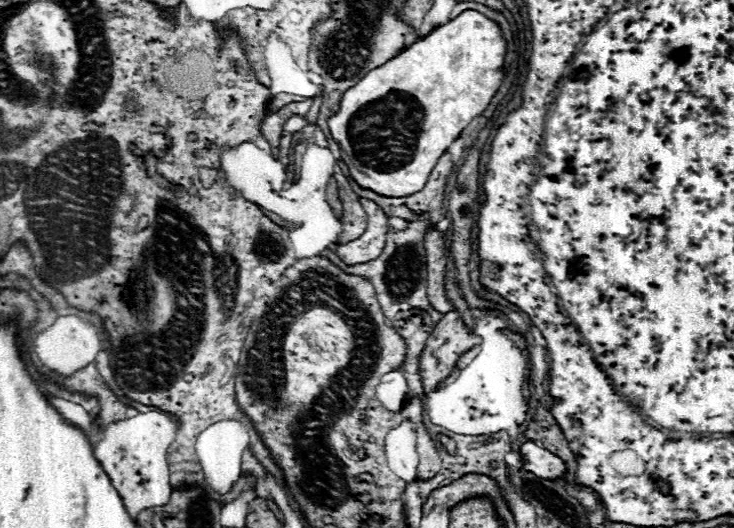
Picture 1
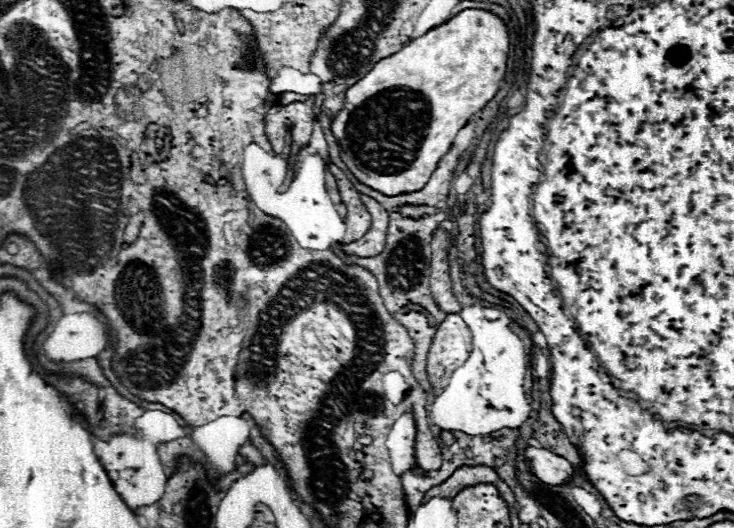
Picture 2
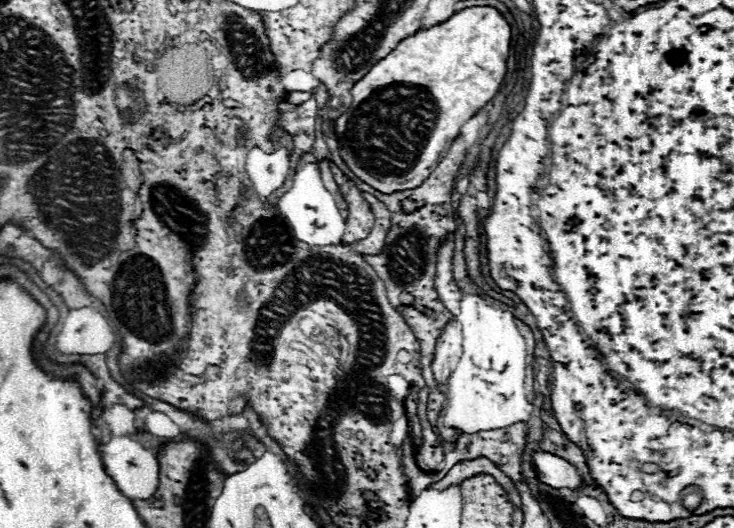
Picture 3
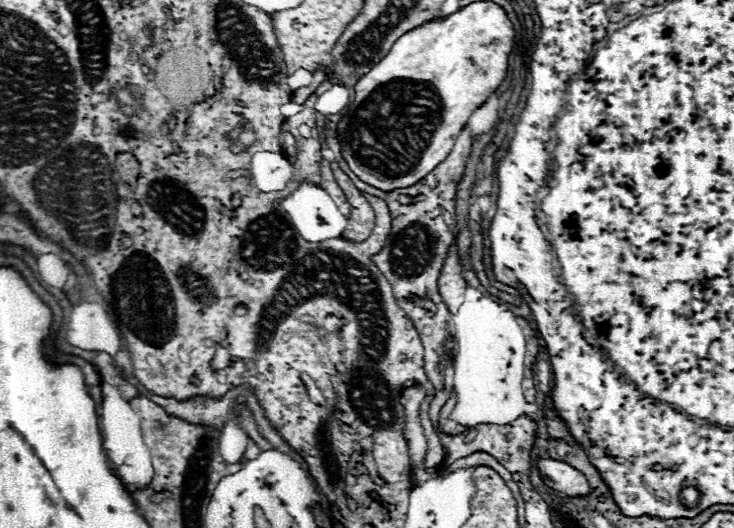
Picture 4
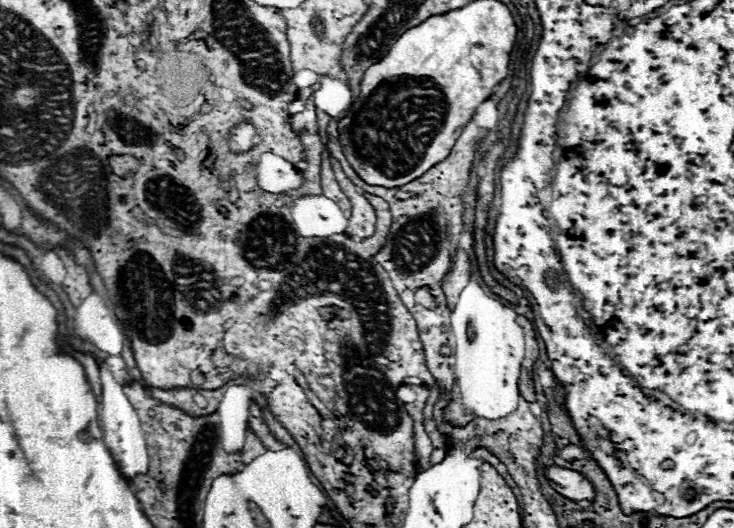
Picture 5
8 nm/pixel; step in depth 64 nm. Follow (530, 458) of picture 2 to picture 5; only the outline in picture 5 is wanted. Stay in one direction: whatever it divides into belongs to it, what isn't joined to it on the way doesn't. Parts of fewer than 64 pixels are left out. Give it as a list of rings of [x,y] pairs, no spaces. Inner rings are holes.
[[[550,466],[546,468],[546,476],[550,480],[550,486],[572,502],[582,502],[582,500],[592,502],[596,498],[594,486],[580,472],[560,466]]]

